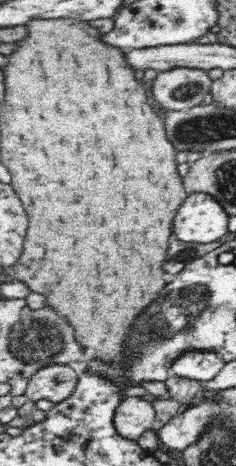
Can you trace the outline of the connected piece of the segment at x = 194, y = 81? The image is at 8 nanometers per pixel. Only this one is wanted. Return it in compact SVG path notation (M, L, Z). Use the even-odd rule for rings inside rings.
M179 66L160 71L151 83L154 102L163 109L189 110L201 105L212 85L208 70Z

